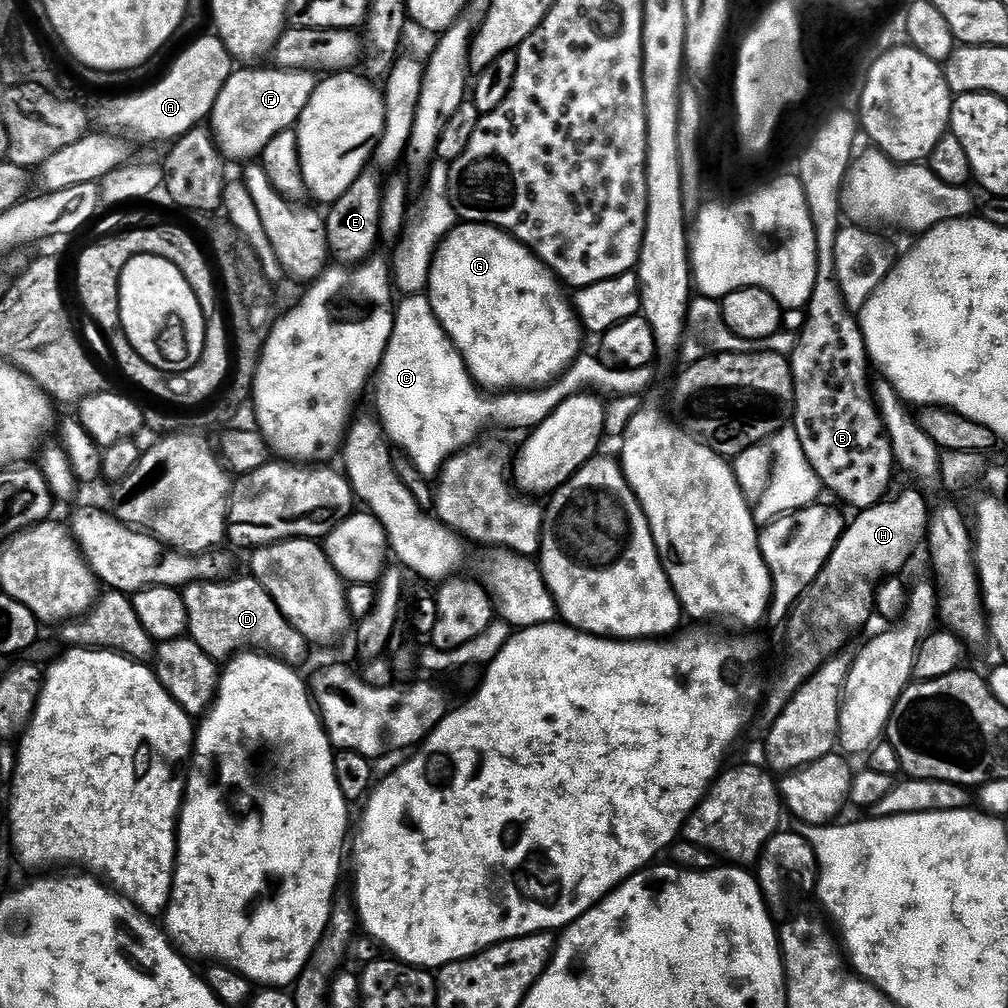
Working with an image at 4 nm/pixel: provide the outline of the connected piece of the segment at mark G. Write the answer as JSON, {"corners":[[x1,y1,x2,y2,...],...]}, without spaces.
{"corners":[[460,222,457,223,453,232,442,241,440,249,432,260,426,295,428,301,432,304,434,314,440,319,440,324,444,327,445,334,451,338,452,345,463,356,469,371,473,374,473,379,477,383,483,384,484,382,494,388,502,388,508,385,528,388,551,383,576,360,577,356,581,355,580,332,582,333,582,325,577,317,575,307,570,303,569,297,568,300,564,297,563,291,565,292,565,289,562,287,561,281,557,280,548,267,534,255,532,250,521,244,519,240,515,240,513,236,509,236,507,232,503,232,500,228,492,227,491,224]]}

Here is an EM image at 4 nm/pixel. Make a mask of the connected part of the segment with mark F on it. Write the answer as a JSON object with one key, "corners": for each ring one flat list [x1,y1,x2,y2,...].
{"corners":[[260,66,237,67,212,107,210,124,229,161,251,161,263,153,274,134,295,129,318,83,317,73,307,68,256,67]]}

